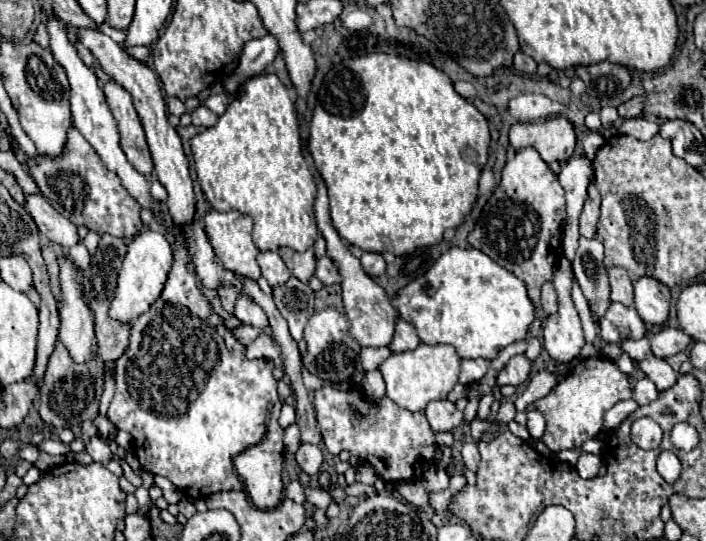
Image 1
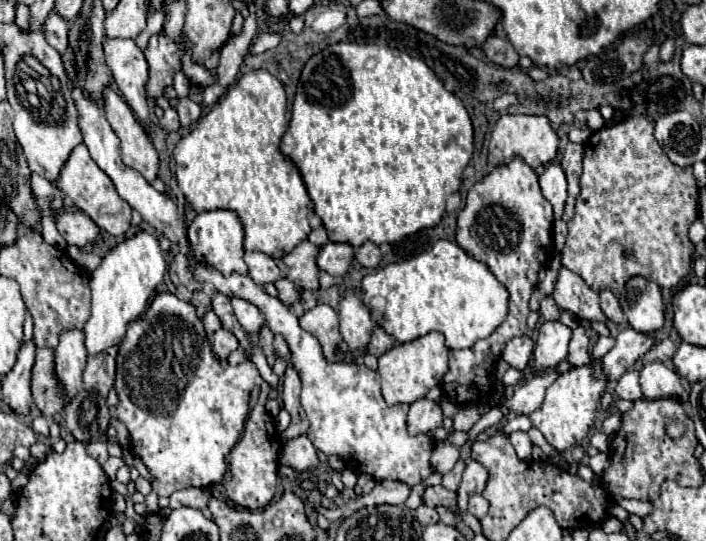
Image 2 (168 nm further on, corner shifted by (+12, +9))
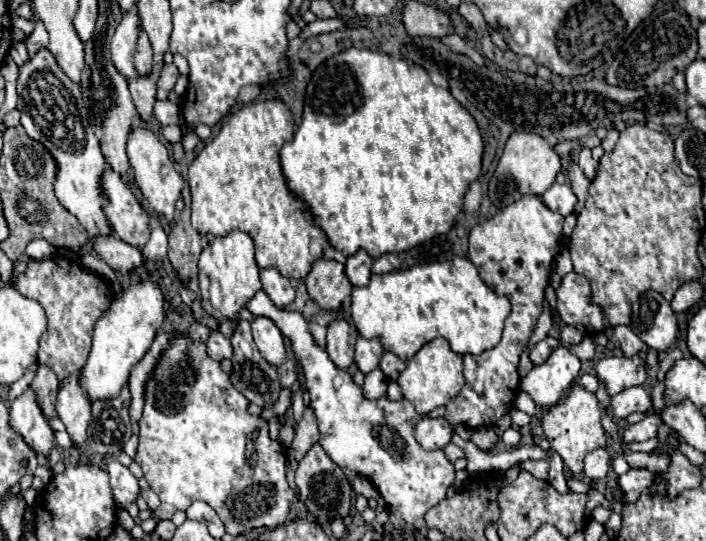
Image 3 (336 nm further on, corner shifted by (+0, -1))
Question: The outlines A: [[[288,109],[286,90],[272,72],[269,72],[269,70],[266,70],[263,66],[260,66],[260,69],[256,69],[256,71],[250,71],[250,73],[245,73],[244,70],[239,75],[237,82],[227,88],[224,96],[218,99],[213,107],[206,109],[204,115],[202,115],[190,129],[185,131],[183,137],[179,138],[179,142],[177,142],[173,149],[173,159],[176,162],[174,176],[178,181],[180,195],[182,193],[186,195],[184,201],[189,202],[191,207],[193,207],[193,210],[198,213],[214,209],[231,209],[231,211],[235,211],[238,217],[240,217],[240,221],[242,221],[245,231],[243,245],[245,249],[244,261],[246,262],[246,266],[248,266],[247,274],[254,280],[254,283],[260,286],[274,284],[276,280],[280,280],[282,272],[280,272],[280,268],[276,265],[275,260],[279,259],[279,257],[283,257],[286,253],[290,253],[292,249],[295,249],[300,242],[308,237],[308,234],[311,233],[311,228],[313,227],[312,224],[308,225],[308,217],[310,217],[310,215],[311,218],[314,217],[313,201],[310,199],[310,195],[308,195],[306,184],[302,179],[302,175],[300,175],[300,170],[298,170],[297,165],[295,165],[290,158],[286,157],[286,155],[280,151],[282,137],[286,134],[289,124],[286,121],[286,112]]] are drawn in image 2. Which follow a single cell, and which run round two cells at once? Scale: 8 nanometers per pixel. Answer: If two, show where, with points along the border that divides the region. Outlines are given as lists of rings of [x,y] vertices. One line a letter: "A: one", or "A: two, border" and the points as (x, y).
A: two, border (245, 252), (258, 250), (269, 254), (275, 259)

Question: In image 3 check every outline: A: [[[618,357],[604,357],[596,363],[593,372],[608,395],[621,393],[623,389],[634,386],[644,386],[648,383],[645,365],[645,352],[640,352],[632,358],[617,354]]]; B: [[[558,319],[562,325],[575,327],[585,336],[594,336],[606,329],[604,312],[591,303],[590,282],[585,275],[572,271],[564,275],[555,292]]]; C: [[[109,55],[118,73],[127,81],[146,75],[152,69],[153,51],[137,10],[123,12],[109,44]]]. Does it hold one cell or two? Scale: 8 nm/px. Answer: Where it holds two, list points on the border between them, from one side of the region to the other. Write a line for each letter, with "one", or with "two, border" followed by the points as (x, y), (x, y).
A: one
B: one
C: two, border (140, 25), (137, 31), (133, 57), (138, 75)

